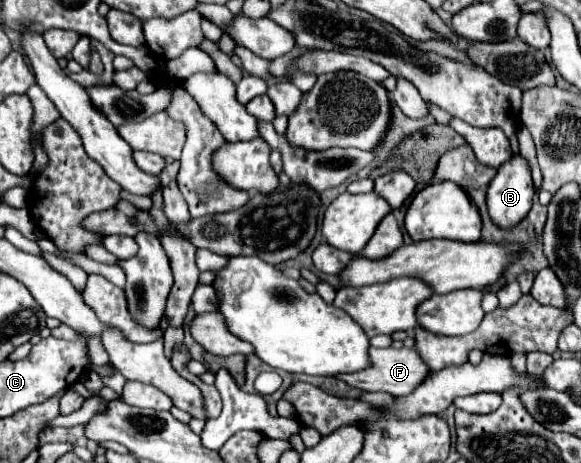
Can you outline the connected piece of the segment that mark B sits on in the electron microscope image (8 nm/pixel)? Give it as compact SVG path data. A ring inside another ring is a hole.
M513 155L509 163L497 169L497 177L487 189L487 207L493 223L499 227L519 223L529 213L533 195L531 167L521 155Z

